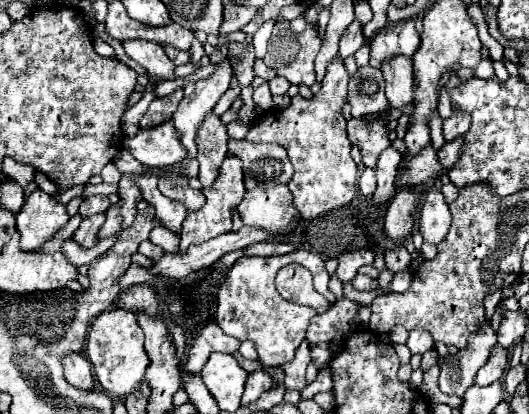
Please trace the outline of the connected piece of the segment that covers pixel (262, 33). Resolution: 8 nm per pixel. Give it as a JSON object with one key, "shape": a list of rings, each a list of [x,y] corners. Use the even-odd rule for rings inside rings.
{"shape":[[[278,18],[265,22],[253,35],[253,46],[256,58],[263,58],[267,52],[268,40]]]}

